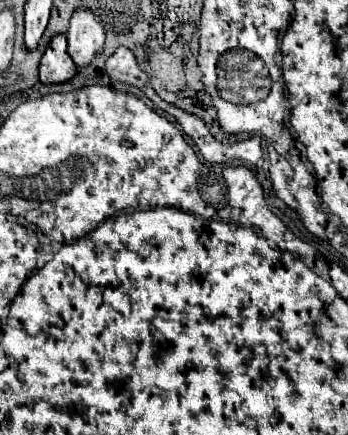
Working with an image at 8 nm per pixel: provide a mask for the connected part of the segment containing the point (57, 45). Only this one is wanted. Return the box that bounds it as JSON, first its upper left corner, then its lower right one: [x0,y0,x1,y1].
[39,35,77,85]

